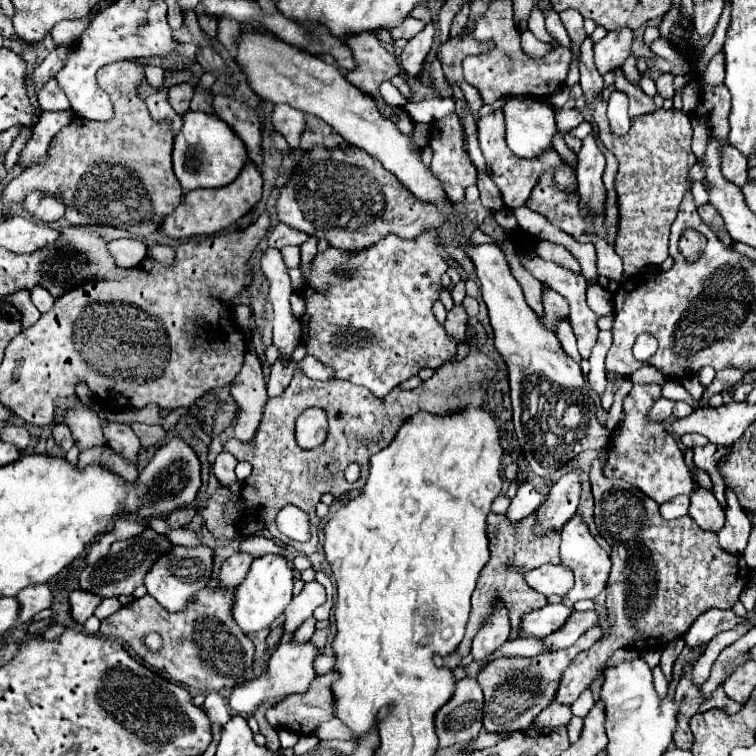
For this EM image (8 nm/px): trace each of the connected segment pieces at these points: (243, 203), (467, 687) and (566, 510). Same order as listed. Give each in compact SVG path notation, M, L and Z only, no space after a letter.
M246 162L246 168L238 174L238 178L222 188L204 188L204 190L190 190L184 196L184 204L180 204L160 226L160 232L164 232L170 238L190 238L198 234L214 234L230 224L234 224L238 218L242 218L246 212L250 212L262 198L262 174L256 170L252 162Z
M474 678L456 682L452 698L436 712L438 748L464 744L478 736L482 728L482 690Z
M578 472L564 474L550 490L548 500L538 508L538 522L536 532L544 532L550 528L560 530L576 512L578 496L582 490L582 482Z

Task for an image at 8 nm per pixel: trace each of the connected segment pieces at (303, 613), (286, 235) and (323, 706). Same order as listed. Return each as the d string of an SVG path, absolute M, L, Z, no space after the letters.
M316 580L314 582L306 582L302 588L302 592L298 596L292 596L290 604L284 610L284 616L286 616L284 632L294 632L324 602L326 602L324 586L318 584Z
M278 224L268 232L268 246L274 246L274 248L282 248L288 244L300 246L302 242L306 242L306 238L308 238L306 232L298 232L296 228L290 228L286 224Z
M335 671L318 675L312 686L300 696L286 696L266 710L266 720L274 728L288 728L296 734L312 734L318 724L332 720L332 683L339 678Z

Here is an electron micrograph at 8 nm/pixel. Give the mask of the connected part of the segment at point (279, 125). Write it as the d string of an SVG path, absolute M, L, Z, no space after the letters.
M278 104L278 106L274 106L272 122L274 122L276 132L282 134L292 148L300 146L300 134L306 128L304 114L300 110L296 110L288 104Z

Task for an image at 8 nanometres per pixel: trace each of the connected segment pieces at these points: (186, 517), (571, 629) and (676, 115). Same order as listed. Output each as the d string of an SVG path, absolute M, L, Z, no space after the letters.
M192 506L180 508L180 510L174 510L174 512L166 518L166 522L168 522L172 528L182 528L182 526L186 526L186 524L194 518L194 514L196 514L196 510L194 510Z
M590 610L590 612L574 612L570 616L570 620L560 628L556 630L554 634L546 636L544 642L548 648L552 650L562 650L562 648L568 648L572 646L586 630L590 630L594 624L600 624L600 616Z
M588 36L580 47L579 84L588 96L588 104L594 106L594 122L600 130L604 146L618 158L618 174L614 186L618 194L620 222L614 248L624 262L624 274L632 276L638 268L650 264L658 266L668 258L670 226L678 214L682 194L688 188L688 170L698 162L690 150L692 124L684 112L662 108L650 116L638 116L626 136L614 136L608 130L606 104L602 98L594 98L594 94L604 88L604 78L600 72L596 72L593 48L594 42Z

